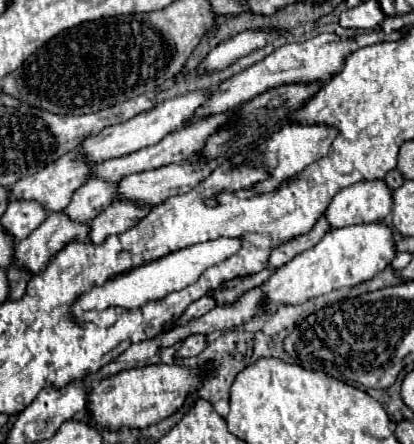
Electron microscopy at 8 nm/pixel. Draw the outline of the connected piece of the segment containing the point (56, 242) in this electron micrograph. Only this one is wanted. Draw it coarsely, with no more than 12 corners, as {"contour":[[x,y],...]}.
{"contour":[[51,212],[17,242],[17,266],[39,274],[65,242],[89,222]]}

